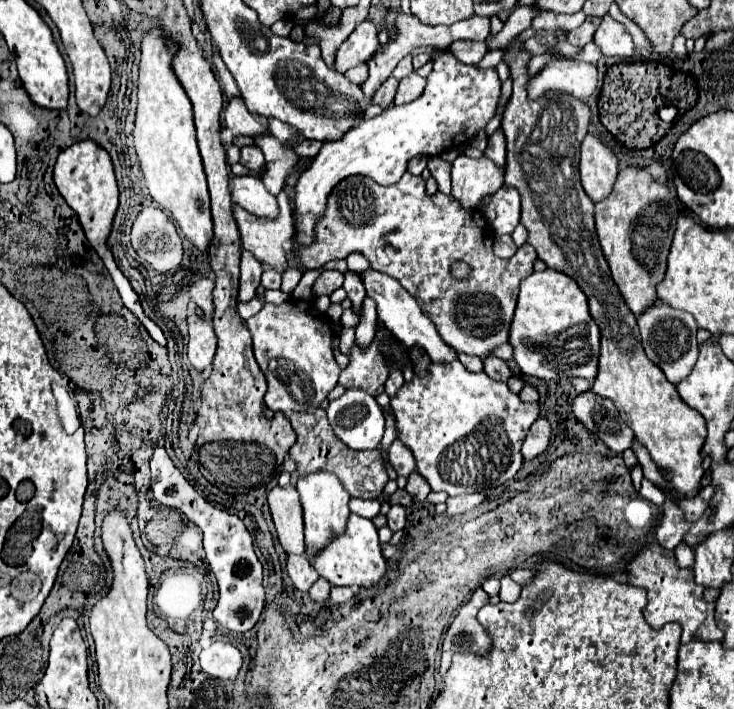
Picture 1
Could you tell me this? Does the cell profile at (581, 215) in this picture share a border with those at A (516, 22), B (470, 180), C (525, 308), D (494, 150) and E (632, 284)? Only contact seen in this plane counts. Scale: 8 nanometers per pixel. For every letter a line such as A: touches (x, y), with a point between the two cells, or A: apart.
A: touches (510, 43)
B: touches (503, 178)
C: touches (589, 311)
D: touches (505, 145)
E: touches (608, 265)

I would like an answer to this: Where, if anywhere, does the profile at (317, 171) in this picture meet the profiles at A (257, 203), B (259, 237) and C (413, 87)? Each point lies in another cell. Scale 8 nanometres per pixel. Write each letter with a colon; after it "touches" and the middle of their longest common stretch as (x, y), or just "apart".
A: apart
B: touches (294, 221)
C: touches (415, 98)

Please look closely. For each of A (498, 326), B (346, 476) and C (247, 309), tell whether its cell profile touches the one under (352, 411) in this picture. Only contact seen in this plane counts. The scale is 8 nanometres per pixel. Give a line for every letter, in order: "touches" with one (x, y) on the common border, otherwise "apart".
A: apart
B: touches (342, 440)
C: apart

